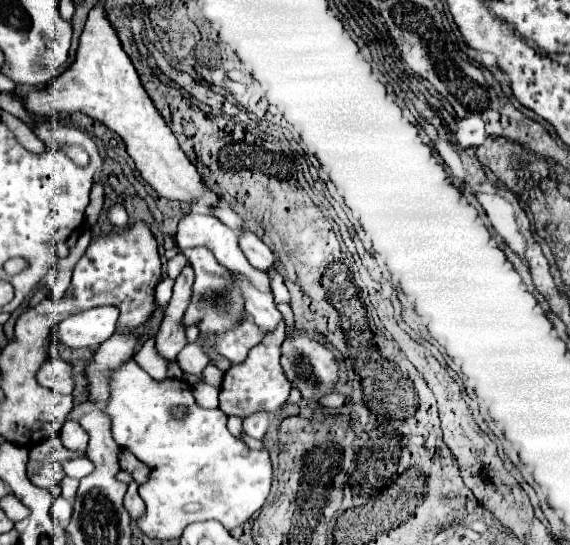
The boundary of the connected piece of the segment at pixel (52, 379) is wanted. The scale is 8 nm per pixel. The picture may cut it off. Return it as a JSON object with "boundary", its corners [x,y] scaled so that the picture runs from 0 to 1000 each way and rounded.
{"boundary":[[[98,653],[74,668],[74,675],[67,679],[67,701],[102,723],[126,723],[130,716],[123,672]]]}

